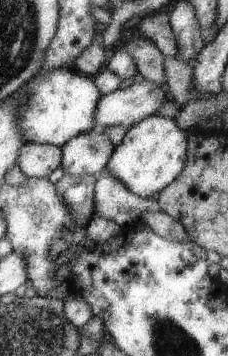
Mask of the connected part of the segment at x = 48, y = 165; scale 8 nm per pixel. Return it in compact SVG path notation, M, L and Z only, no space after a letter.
M26 142L18 153L17 165L26 177L46 178L61 165L61 148Z

